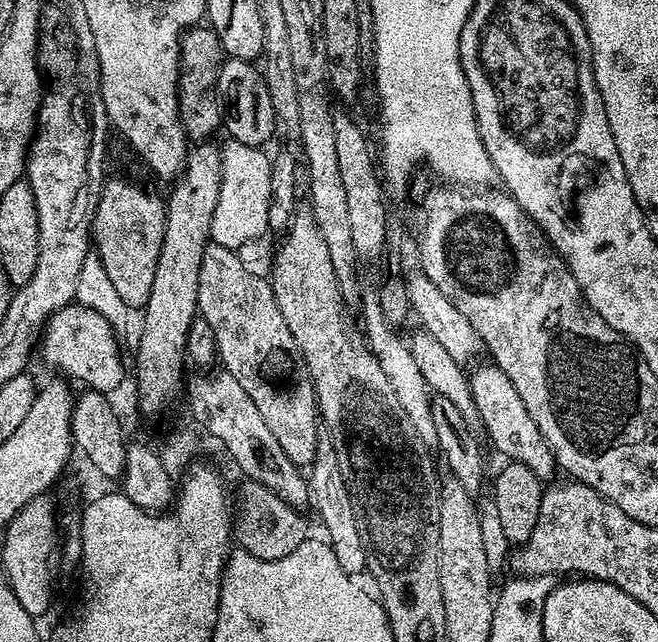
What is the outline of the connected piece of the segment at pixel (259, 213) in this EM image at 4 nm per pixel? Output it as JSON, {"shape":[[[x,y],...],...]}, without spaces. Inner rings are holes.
{"shape":[[[231,138],[225,141],[220,148],[220,189],[214,206],[210,240],[213,244],[240,250],[243,244],[268,232],[272,161],[263,147],[246,146]]]}

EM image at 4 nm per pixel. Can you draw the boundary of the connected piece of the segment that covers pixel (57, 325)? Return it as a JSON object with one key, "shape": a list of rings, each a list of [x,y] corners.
{"shape":[[[73,302],[65,308],[59,308],[48,319],[42,329],[42,343],[38,352],[44,355],[50,367],[61,368],[65,377],[73,376],[89,389],[108,394],[111,388],[119,386],[124,376],[124,364],[120,361],[118,345],[117,336],[107,324],[106,318],[86,305]]]}

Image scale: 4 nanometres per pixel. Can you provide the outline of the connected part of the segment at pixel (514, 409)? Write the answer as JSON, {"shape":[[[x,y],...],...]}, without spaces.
{"shape":[[[495,362],[487,363],[477,363],[468,377],[479,423],[484,426],[493,446],[505,456],[505,461],[522,462],[522,466],[534,470],[542,482],[551,481],[551,476],[558,472],[558,465],[546,438],[542,438],[542,430],[538,430],[534,418],[530,418],[530,410],[526,410],[526,402],[522,402],[518,390],[514,390],[514,382],[506,378],[506,374]]]}

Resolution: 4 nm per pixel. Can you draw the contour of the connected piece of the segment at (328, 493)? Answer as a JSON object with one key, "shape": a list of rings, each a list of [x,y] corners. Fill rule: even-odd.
{"shape":[[[324,434],[321,435],[320,440],[316,443],[316,457],[312,459],[311,465],[310,465],[310,504],[311,507],[316,507],[316,512],[318,515],[320,515],[320,520],[322,523],[324,523],[324,528],[326,531],[328,531],[328,536],[326,535],[327,543],[331,544],[332,549],[334,550],[334,554],[338,558],[338,566],[342,566],[342,570],[346,570],[346,574],[348,576],[351,576],[353,578],[359,577],[359,572],[362,573],[365,571],[366,568],[366,549],[364,547],[364,539],[362,538],[362,534],[360,533],[360,528],[356,524],[356,515],[354,514],[354,506],[350,502],[350,494],[346,490],[346,482],[342,478],[342,470],[338,466],[338,458],[336,457],[336,451],[334,450],[334,446],[332,445],[332,437]]]}

